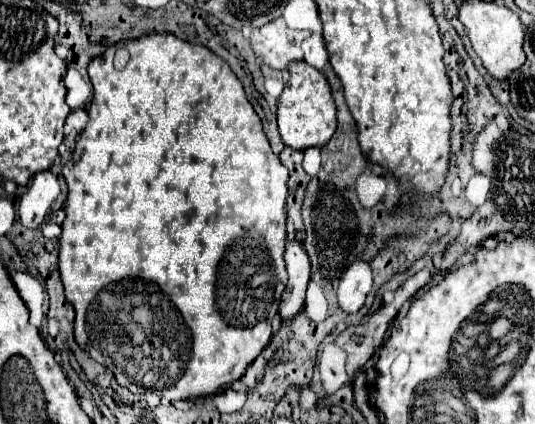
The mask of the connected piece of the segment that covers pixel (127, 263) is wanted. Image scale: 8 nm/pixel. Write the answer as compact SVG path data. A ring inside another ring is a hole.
M150 34L140 40L130 40L126 48L130 52L130 62L124 70L112 66L114 48L108 48L88 66L94 86L94 96L88 106L88 124L76 142L70 162L62 168L62 176L68 184L68 198L64 204L66 218L58 240L58 270L66 300L76 310L74 336L78 346L98 364L106 366L120 386L134 394L150 388L168 400L196 400L216 394L220 388L236 382L272 338L272 318L278 314L280 296L288 280L284 268L288 170L272 152L260 118L246 100L242 82L222 58L208 48L188 44L172 34Z

